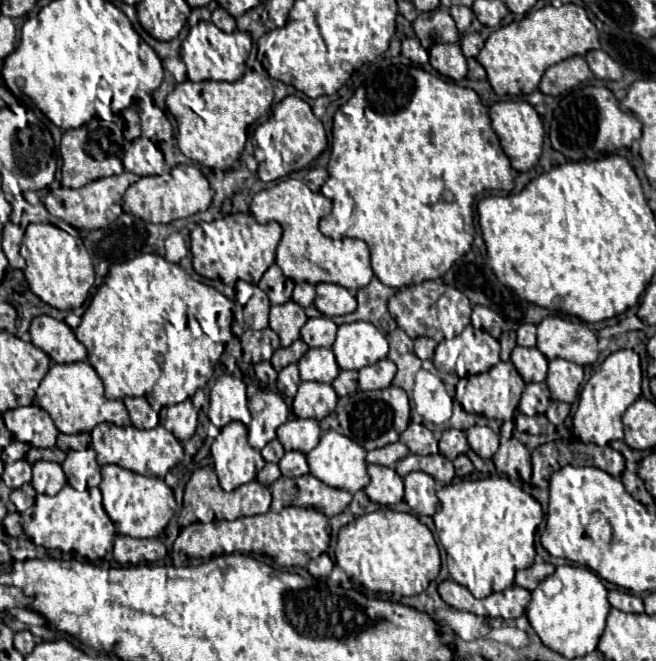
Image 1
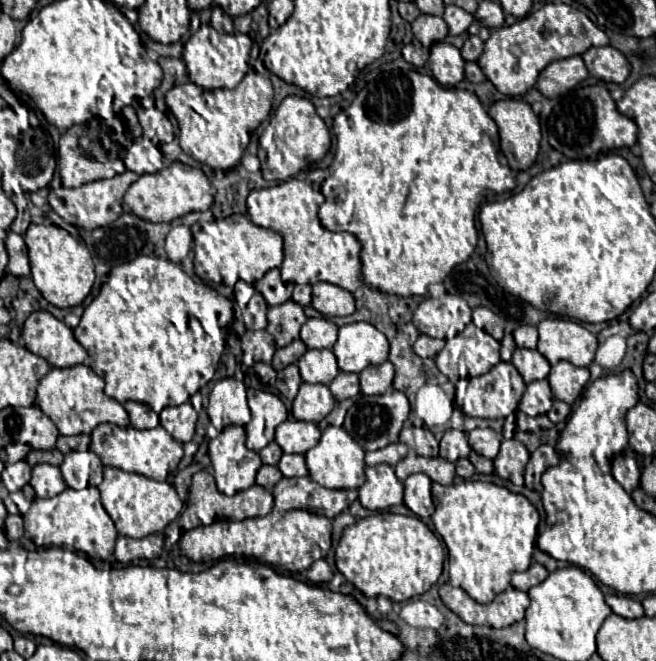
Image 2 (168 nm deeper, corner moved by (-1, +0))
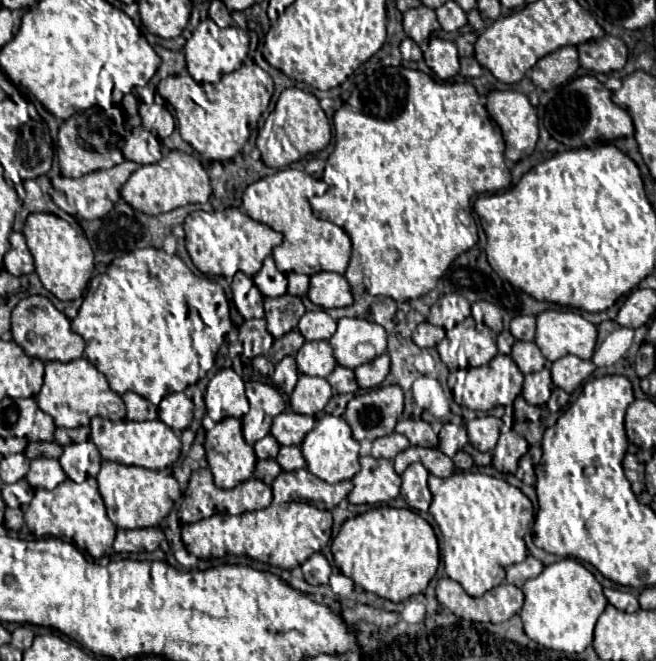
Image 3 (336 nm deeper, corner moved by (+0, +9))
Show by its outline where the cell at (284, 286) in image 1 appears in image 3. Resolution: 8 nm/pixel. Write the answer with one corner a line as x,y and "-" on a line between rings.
269,256
263,262
263,268
253,276
255,286
261,290
263,296
283,296
287,292
287,278
283,272
277,270
273,258

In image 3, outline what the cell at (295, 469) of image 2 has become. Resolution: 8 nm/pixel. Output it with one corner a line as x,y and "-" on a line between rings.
281,446
277,462
281,464
283,470
299,470
305,468
305,458
301,454
299,446

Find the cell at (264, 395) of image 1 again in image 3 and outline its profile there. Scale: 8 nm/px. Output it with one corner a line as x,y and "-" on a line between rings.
247,382
245,394
251,404
251,410
243,416
243,438
247,444
255,444
269,434
271,422
277,414
285,410
285,402
277,388
263,382

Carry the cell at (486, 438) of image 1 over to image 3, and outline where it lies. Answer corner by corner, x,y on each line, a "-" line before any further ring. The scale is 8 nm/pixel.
483,416
483,418
473,418
467,424
467,436
469,442
481,450
481,452
489,452
495,448
497,440
499,440
499,426
501,420
495,416

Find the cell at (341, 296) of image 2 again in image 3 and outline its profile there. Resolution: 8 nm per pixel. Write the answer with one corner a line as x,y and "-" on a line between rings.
319,272
311,276
309,300
321,308
343,308
353,304
351,288
345,276
335,272

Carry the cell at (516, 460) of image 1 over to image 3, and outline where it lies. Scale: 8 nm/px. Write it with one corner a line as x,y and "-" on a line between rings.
509,430
499,436
499,442
493,450
493,468
503,474
515,474
519,458
529,450
529,444
523,436

